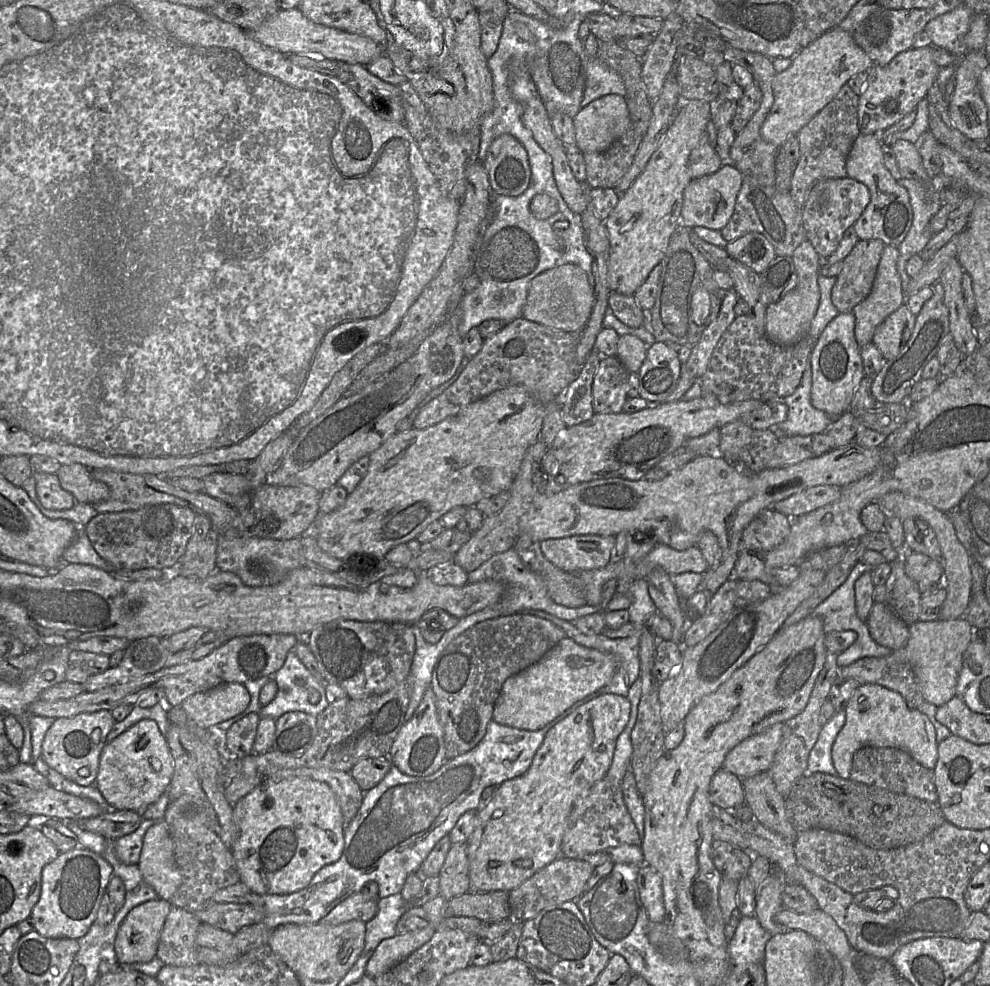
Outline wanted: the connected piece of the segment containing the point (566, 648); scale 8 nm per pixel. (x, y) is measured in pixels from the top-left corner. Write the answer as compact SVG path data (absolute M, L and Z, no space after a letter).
M565 637L539 661L506 679L494 706L493 720L501 725L530 731L539 730L553 720L556 720L557 724L588 701L591 698L590 695L607 686L616 673L617 667L618 662L613 655L584 647Z

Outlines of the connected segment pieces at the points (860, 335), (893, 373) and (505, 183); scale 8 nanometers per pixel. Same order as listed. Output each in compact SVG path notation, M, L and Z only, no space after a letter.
M885 245L877 266L871 293L851 311L855 315L855 337L860 346L872 343L876 328L901 305L905 304L901 278L897 271L898 246Z
M937 281L932 286L933 295L916 315L915 326L910 339L901 347L898 355L886 360L882 369L872 378L871 393L883 403L906 402L913 386L921 380L926 364L936 356L943 341L949 336L949 311L944 302L944 288Z
M511 134L495 138L482 163L492 195L516 197L527 189L530 181L527 151Z

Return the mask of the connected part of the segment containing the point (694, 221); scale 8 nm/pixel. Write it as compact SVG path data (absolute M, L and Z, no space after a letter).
M722 165L713 174L692 179L683 191L680 221L689 229L701 226L720 231L734 212L741 184L742 175L732 165Z

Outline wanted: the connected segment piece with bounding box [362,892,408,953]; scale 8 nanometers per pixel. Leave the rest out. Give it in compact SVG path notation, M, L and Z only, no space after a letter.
M401 892L377 899L377 913L365 922L365 944L362 953L373 951L384 939L397 934L396 924L408 908Z

